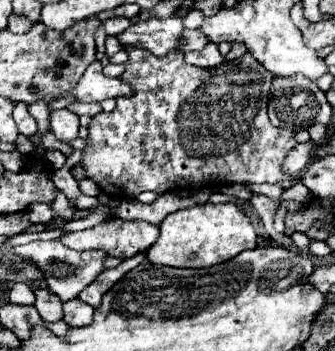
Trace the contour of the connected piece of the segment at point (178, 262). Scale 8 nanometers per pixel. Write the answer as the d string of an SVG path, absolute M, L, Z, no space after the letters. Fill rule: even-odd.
M234 203L222 205L196 205L190 209L182 209L170 213L160 223L160 237L148 249L148 261L154 265L168 265L168 267L182 267L182 269L204 269L218 263L224 263L246 249L256 247L256 231L246 217Z

